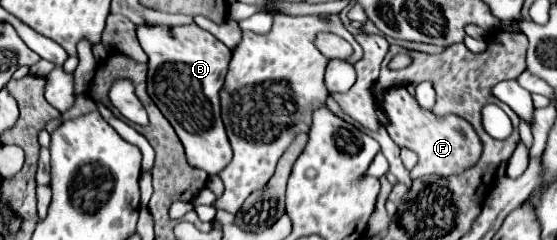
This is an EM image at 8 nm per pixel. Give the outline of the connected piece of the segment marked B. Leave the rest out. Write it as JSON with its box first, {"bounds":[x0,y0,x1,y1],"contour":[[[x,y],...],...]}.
{"bounds":[137,25,231,175],"contour":[[[137,25],[137,39],[147,53],[147,91],[183,141],[189,165],[217,175],[231,161],[231,145],[221,119],[219,91],[231,51],[199,25]]]}

